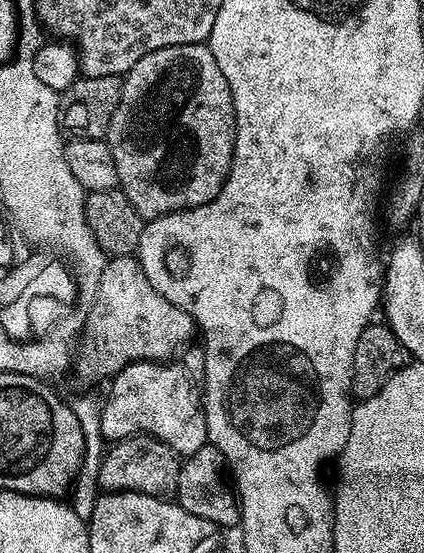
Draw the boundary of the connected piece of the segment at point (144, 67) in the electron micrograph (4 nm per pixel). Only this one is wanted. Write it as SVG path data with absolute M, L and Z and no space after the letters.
M202 43L157 49L141 57L141 61L137 61L137 65L133 65L133 69L123 79L121 101L117 105L117 113L113 113L105 142L109 145L109 153L113 153L113 165L117 165L118 190L125 193L133 209L137 209L145 221L179 211L179 203L191 206L191 191L174 193L167 191L167 187L159 187L159 183L151 183L151 167L155 167L155 159L163 155L163 143L171 143L175 135L183 135L183 127L187 127L187 131L195 131L195 139L199 139L195 187L203 187L203 200L208 203L217 197L217 193L221 193L221 185L226 181L231 168L235 148L235 106L231 90L225 81L225 73L221 73L221 65L217 65L210 46Z

